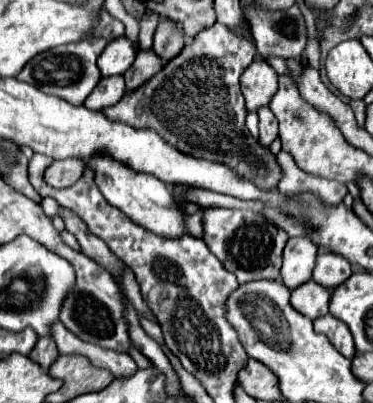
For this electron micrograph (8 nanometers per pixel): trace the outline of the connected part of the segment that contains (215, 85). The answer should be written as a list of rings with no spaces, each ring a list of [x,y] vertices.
[[[215,23],[195,35],[193,43],[185,45],[183,53],[169,61],[139,91],[127,93],[115,107],[103,113],[131,127],[151,127],[169,145],[183,149],[183,153],[223,161],[237,173],[243,173],[243,177],[263,185],[263,189],[275,189],[281,177],[277,159],[245,131],[247,109],[243,109],[239,77],[251,65],[255,53],[251,33],[235,35],[231,29]]]

